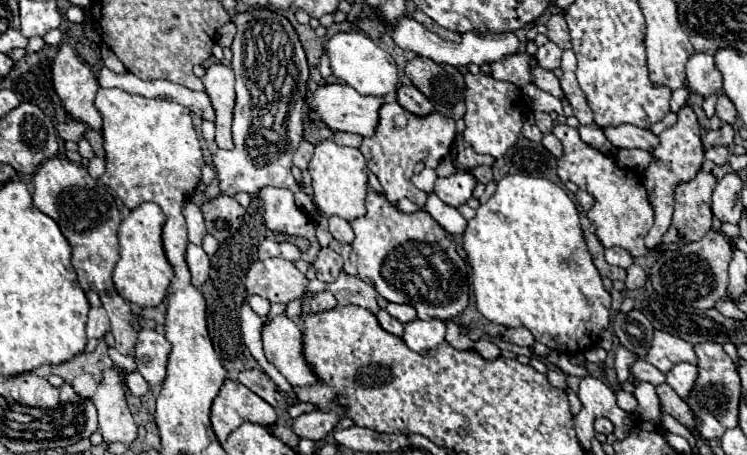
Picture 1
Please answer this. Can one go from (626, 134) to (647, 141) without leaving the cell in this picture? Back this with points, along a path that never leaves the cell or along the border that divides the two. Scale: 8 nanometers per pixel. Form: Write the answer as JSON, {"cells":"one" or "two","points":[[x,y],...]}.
{"cells":"one","points":[[635,137]]}

